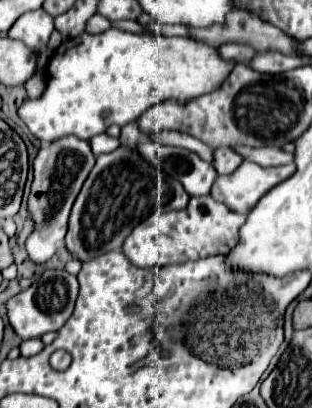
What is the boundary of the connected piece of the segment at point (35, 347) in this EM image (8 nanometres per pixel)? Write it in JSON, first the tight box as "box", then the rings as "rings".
{"box":[21,338,45,356],"rings":[[[35,338],[35,340],[25,340],[25,342],[21,342],[21,356],[35,356],[35,354],[39,354],[41,350],[45,348],[45,344],[39,340],[39,338]]]}

